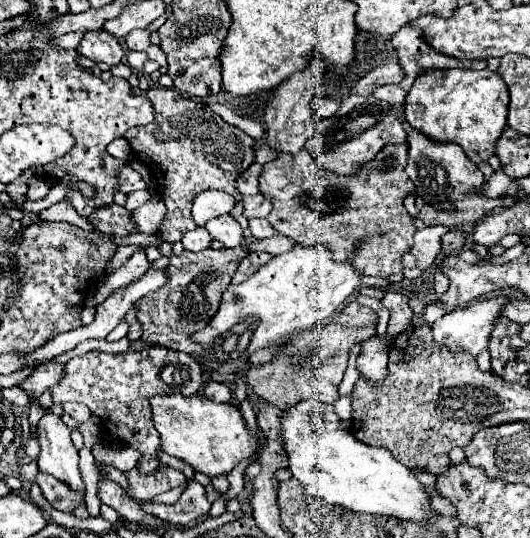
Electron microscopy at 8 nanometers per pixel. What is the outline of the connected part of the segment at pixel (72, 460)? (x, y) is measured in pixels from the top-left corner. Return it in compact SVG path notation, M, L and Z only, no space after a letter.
M47 412L39 420L39 470L69 484L69 488L83 492L85 482L79 470L79 456L71 444L71 432L61 418Z

